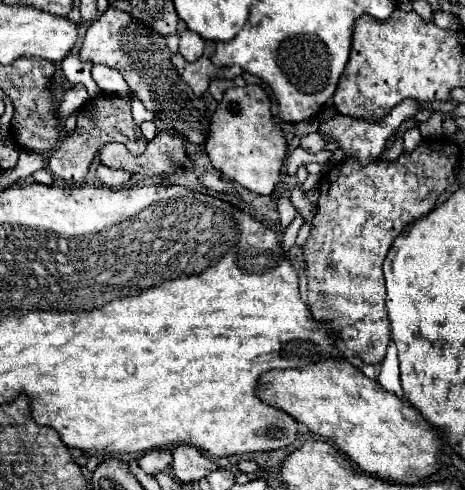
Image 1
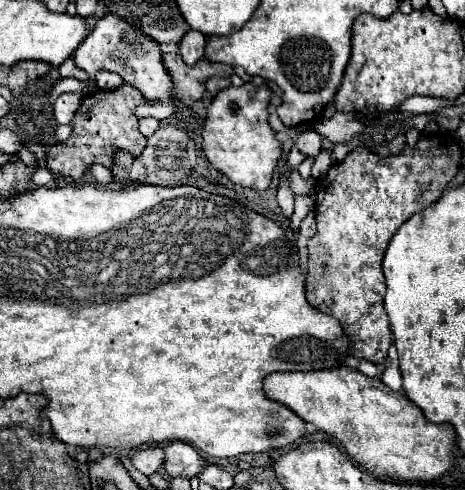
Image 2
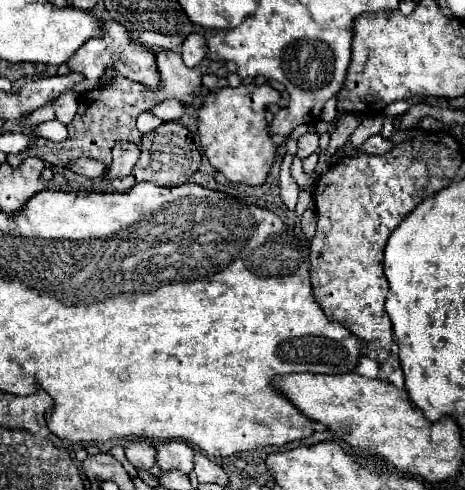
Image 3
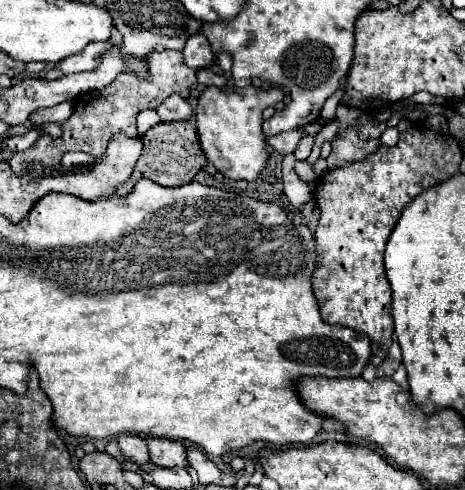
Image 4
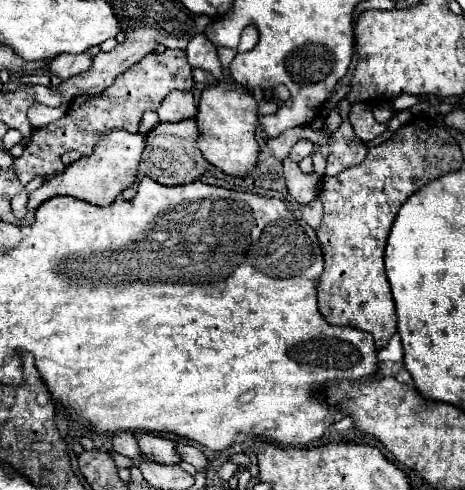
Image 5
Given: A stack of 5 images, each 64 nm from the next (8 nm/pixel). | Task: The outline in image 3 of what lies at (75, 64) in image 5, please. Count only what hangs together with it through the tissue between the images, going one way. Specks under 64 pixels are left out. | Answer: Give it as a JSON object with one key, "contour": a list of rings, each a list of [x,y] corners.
{"contour":[[[106,20],[104,22],[104,36],[96,36],[92,40],[86,40],[86,44],[80,46],[80,52],[76,52],[76,56],[72,56],[72,60],[68,60],[68,66],[74,72],[80,72],[80,74],[86,76],[88,84],[84,86],[84,92],[98,86],[98,80],[104,74],[104,68],[112,68],[118,74],[126,76],[128,80],[144,84],[148,90],[154,90],[160,84],[160,74],[156,72],[156,54],[154,54],[154,50],[132,42],[130,32],[116,20]]]}

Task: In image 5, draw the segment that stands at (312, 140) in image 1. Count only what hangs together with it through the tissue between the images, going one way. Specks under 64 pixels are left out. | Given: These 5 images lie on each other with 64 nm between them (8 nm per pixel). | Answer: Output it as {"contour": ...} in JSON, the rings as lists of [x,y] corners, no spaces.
{"contour":[[[300,140],[300,142],[296,142],[296,146],[292,148],[290,158],[292,158],[294,162],[300,162],[300,160],[304,160],[306,156],[312,154],[312,148],[314,148],[314,144],[312,144],[310,140]]]}

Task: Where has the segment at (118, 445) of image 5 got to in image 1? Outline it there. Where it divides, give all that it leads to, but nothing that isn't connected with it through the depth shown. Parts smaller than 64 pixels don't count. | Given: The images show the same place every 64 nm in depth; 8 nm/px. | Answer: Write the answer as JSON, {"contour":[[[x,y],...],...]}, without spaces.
{"contour":[[[148,450],[146,454],[142,454],[142,458],[138,458],[138,464],[146,474],[158,474],[170,468],[172,454],[170,450]]]}

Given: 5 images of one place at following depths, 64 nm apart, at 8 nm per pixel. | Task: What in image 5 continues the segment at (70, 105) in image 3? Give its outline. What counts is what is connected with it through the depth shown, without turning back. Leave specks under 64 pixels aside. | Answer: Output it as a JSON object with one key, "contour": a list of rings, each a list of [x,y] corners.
{"contour":[[[32,104],[28,108],[28,120],[34,128],[40,128],[40,126],[46,126],[46,124],[52,124],[56,120],[60,120],[64,114],[66,114],[68,106],[62,104],[58,108],[48,108],[48,106],[42,106],[42,104]]]}

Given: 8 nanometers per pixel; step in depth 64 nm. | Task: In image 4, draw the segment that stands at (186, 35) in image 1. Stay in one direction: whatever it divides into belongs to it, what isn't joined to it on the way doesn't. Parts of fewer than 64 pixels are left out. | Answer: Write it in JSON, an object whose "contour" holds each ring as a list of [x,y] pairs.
{"contour":[[[202,32],[188,38],[182,54],[184,54],[184,62],[190,68],[196,68],[196,70],[198,68],[208,68],[214,62],[214,54],[212,54],[210,44],[208,44],[208,40]]]}

